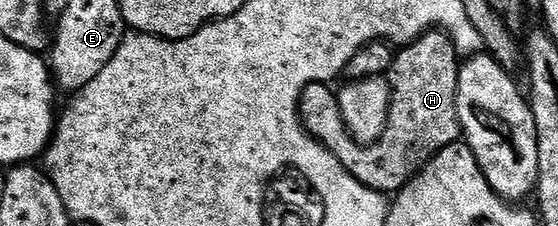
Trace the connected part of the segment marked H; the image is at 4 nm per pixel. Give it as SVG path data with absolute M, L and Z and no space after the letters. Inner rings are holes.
M434 30L431 32L425 32L422 34L420 38L414 40L411 44L406 44L404 47L400 49L393 57L393 68L387 74L387 79L390 87L392 88L392 100L390 102L390 112L389 112L389 121L386 124L386 129L383 130L383 134L378 138L375 143L370 144L369 146L360 144L352 137L352 134L348 132L347 126L344 124L341 118L340 112L340 102L338 100L338 93L336 91L331 90L332 87L328 83L324 84L313 84L308 85L303 90L303 94L301 95L301 125L305 127L306 132L309 133L313 139L323 145L324 148L327 149L331 154L335 154L335 158L339 158L339 162L346 167L351 175L354 176L363 186L370 188L373 191L382 192L384 194L396 194L401 191L402 188L405 187L406 184L409 183L410 180L413 179L414 176L417 175L418 172L421 171L422 168L425 167L426 164L429 163L430 160L433 159L434 156L440 154L440 152L446 148L447 146L451 146L452 144L458 143L462 139L463 133L461 131L461 123L459 122L459 118L457 117L457 79L459 78L459 74L461 73L461 64L459 63L459 53L456 46L453 45L453 39L450 38L449 33L442 32L440 30Z

